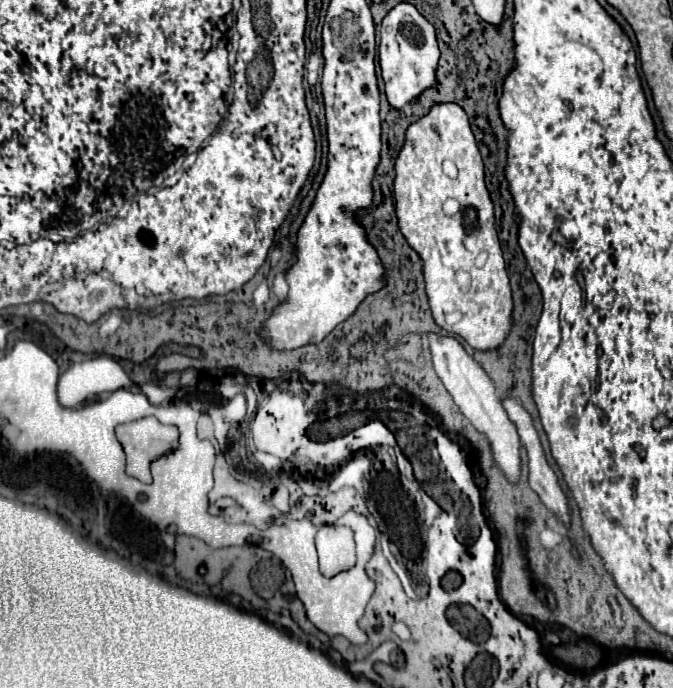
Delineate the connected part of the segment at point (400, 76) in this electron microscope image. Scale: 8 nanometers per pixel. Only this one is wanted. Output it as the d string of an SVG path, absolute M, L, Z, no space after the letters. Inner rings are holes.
M410 2L396 4L382 20L380 28L380 46L378 60L382 70L382 80L386 86L388 102L402 110L404 104L414 100L424 88L430 88L436 82L436 66L438 66L438 42L434 26L418 12L418 8Z

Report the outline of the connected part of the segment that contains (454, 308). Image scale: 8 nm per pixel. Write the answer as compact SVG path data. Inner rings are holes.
M440 102L434 104L426 116L412 122L406 130L406 140L396 158L394 172L398 228L422 258L426 296L436 324L456 336L462 336L478 350L498 348L512 326L512 292L494 228L494 206L484 184L482 156L470 130L466 112L454 102ZM448 198L454 198L460 204L460 210L454 216L446 216L442 210ZM448 312L460 312L460 318L452 322L448 320Z

